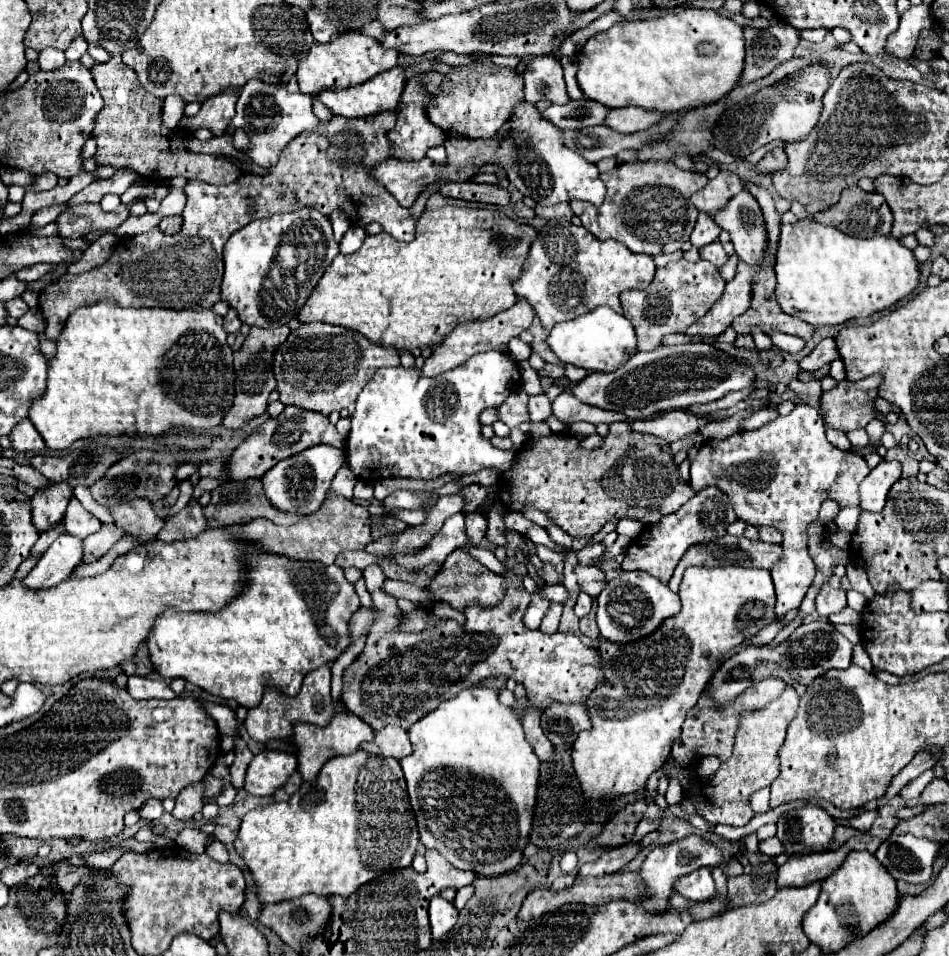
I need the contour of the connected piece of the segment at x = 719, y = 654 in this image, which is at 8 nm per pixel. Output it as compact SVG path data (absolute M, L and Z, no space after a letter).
M721 566L721 568L687 568L679 586L681 612L663 620L663 624L649 636L633 644L613 644L599 638L599 660L603 682L589 694L587 712L593 728L579 732L573 742L573 768L581 788L589 798L613 798L645 788L649 776L659 770L671 756L671 746L681 734L681 724L689 708L693 708L709 684L711 676L723 662L723 656L745 640L755 636L761 628L775 622L775 588L769 570Z

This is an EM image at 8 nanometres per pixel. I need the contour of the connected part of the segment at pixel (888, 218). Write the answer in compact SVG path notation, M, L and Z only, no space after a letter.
M853 184L841 192L841 200L829 212L817 214L817 222L837 226L855 238L871 238L891 232L893 214L881 194L869 194Z

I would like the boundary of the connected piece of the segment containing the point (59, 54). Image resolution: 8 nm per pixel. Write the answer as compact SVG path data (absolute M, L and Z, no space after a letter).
M45 48L39 52L39 60L37 60L41 70L57 70L65 64L65 54L63 50L55 50L55 48Z

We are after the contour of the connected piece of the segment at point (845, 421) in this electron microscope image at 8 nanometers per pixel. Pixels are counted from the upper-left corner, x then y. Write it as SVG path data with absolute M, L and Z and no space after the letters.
M871 376L853 384L845 382L849 380L841 380L833 390L823 392L821 408L829 426L849 432L865 428L867 422L875 418L873 402L877 398L877 382L881 382L881 378Z

